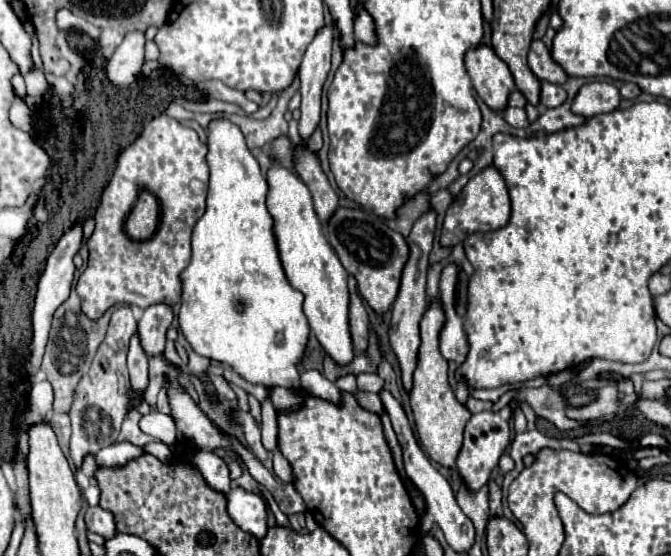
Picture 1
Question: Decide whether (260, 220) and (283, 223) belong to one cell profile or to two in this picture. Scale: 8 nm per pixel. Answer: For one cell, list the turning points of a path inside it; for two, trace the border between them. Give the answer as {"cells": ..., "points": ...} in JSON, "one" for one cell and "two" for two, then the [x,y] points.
{"cells":"two","points":[[266,175],[269,187],[266,205],[270,215],[274,218],[274,233],[276,234],[280,259],[288,278]]}

